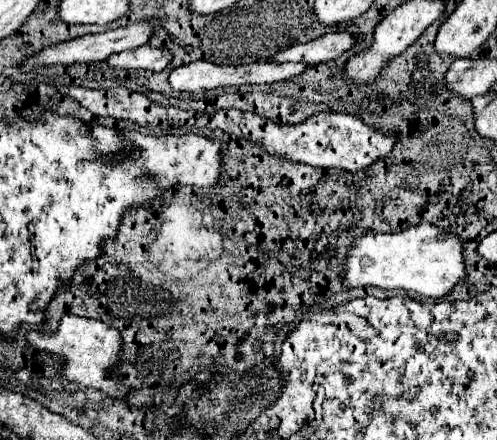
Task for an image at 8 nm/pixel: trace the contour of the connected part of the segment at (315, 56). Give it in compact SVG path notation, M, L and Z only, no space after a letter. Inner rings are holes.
M328 33L320 39L308 41L304 45L292 45L290 49L284 49L272 57L276 63L284 61L302 61L308 65L318 65L330 59L336 59L344 51L348 51L354 45L354 37L348 33Z

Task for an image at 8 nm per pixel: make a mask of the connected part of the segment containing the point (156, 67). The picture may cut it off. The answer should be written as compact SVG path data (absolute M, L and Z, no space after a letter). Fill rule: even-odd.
M150 45L136 47L132 51L120 51L108 57L104 63L110 69L148 69L148 71L162 71L170 63L170 53L166 49L156 49Z

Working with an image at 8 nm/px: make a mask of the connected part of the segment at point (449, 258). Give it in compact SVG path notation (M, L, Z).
M420 223L400 233L366 233L352 241L342 271L342 285L350 291L356 287L404 289L424 297L442 297L464 279L460 239L442 229Z

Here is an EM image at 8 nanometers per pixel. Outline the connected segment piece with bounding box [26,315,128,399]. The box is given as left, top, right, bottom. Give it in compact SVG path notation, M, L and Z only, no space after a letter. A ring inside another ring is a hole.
M62 315L58 329L54 333L28 331L26 341L28 341L28 347L34 347L36 351L44 351L44 353L60 357L62 359L60 375L66 381L100 389L110 397L124 399L128 389L118 385L118 381L110 375L110 367L118 363L118 353L120 353L120 335L114 327L108 327L96 319L86 319L78 315Z

